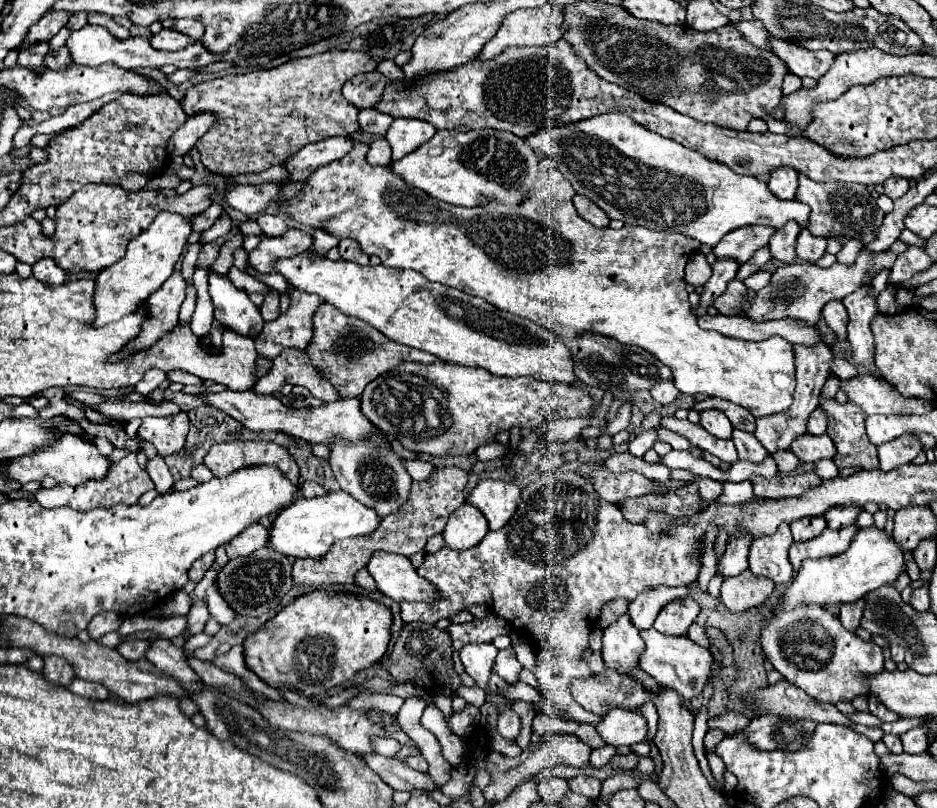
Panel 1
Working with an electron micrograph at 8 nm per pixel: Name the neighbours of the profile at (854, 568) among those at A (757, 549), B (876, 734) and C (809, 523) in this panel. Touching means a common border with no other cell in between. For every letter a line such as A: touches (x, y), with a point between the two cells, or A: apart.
A: touches (791, 580)
B: apart
C: apart

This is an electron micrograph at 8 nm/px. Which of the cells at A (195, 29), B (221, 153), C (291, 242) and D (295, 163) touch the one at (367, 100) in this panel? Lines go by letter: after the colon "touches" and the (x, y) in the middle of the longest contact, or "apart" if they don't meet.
A: apart
B: touches (349, 79)
C: apart
D: apart

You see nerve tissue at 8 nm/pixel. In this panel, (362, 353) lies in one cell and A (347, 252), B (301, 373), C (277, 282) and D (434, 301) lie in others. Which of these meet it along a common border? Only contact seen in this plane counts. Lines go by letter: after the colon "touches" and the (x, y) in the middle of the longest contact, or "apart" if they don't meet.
A: apart
B: touches (323, 373)
C: apart
D: touches (380, 331)

